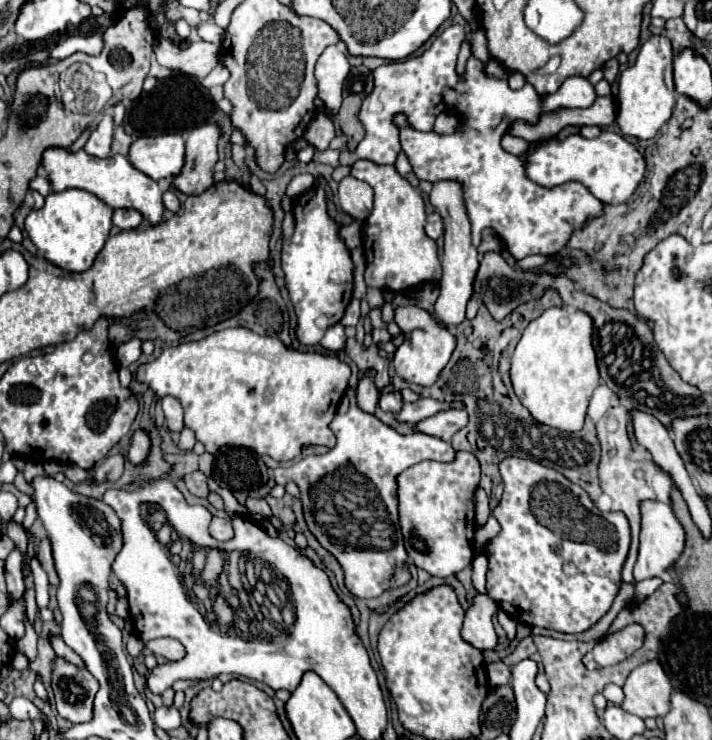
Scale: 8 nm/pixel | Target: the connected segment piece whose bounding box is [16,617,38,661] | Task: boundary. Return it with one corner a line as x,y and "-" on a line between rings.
28,617
24,619
24,625
26,625
26,635
16,645
18,645
20,653
24,653
30,661
34,661
36,659
36,641
38,641
38,635
36,635
34,625
28,621

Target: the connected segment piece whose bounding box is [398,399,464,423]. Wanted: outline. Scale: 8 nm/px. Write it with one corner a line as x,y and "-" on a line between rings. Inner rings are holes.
420,399
416,403
406,403
402,407
402,411
398,413
398,419
418,423
418,421
424,421
440,411
446,411
446,409
464,409
464,403
462,401
444,403
444,401
436,401
436,399

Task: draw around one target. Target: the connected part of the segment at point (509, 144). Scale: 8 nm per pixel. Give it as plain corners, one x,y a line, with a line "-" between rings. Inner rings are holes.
508,133
502,137
502,147
504,147
508,153
518,155
518,157
522,157
522,155
528,151
528,143
526,143
524,139
514,137
514,135
508,135

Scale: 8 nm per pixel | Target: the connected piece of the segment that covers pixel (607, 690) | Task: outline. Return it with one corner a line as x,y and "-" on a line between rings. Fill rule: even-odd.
610,683
610,685
606,685
602,693
604,693
604,697
606,697
608,701
614,701
616,705
620,705
620,703
622,703
622,699
624,699
622,687
618,687
618,685
612,685
612,683

